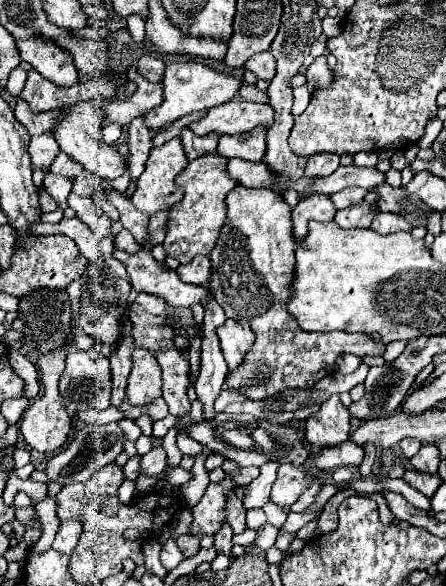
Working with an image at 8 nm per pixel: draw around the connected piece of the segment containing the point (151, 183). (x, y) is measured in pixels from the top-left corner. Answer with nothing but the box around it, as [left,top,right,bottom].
[131,137,187,215]

